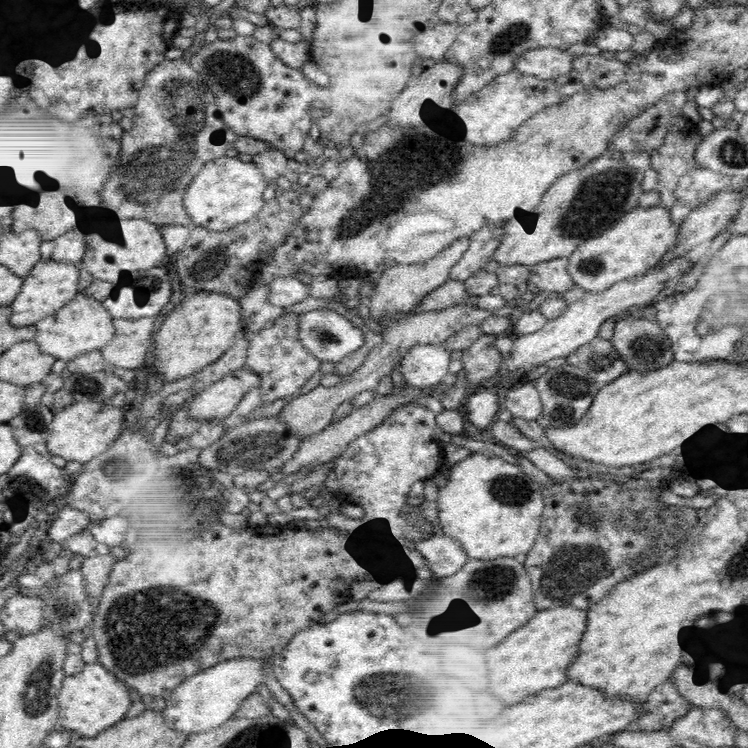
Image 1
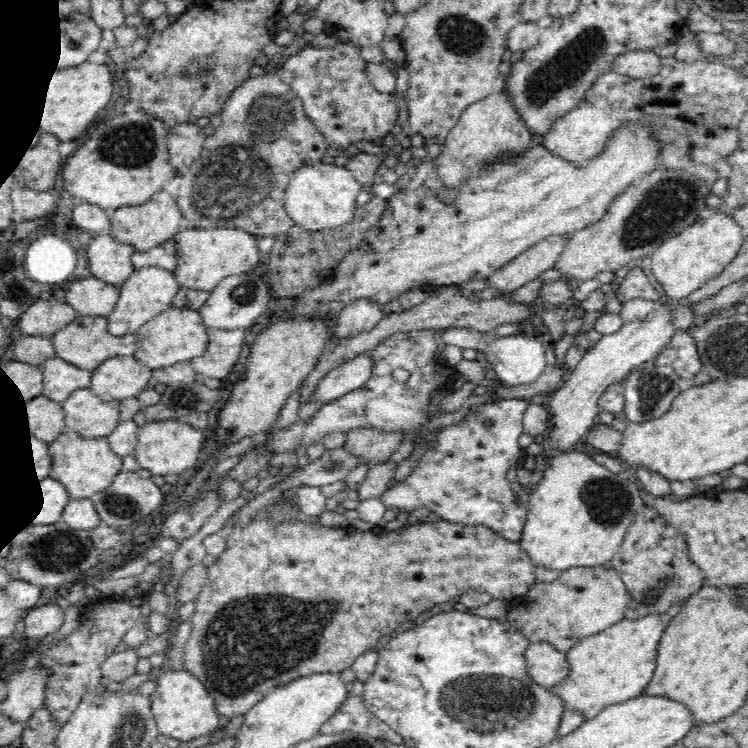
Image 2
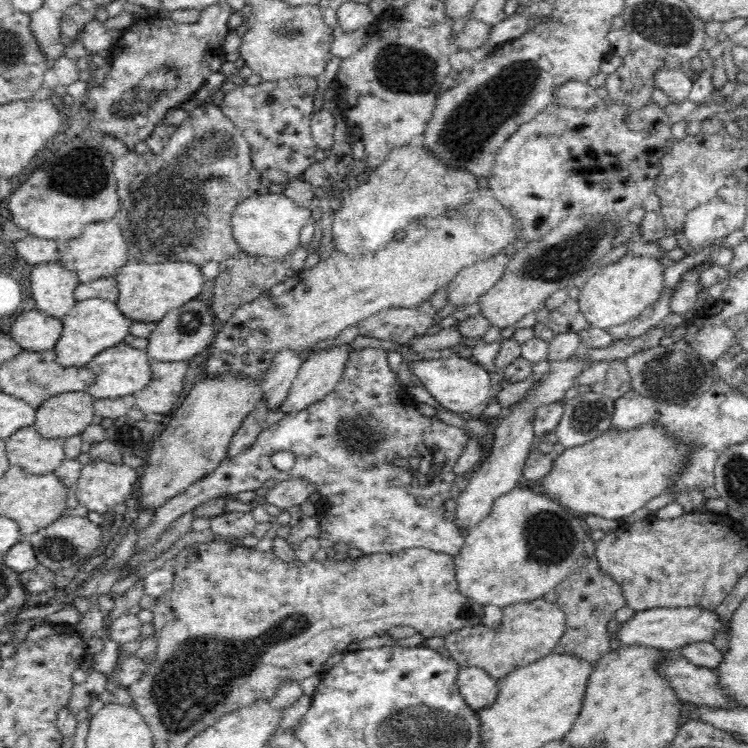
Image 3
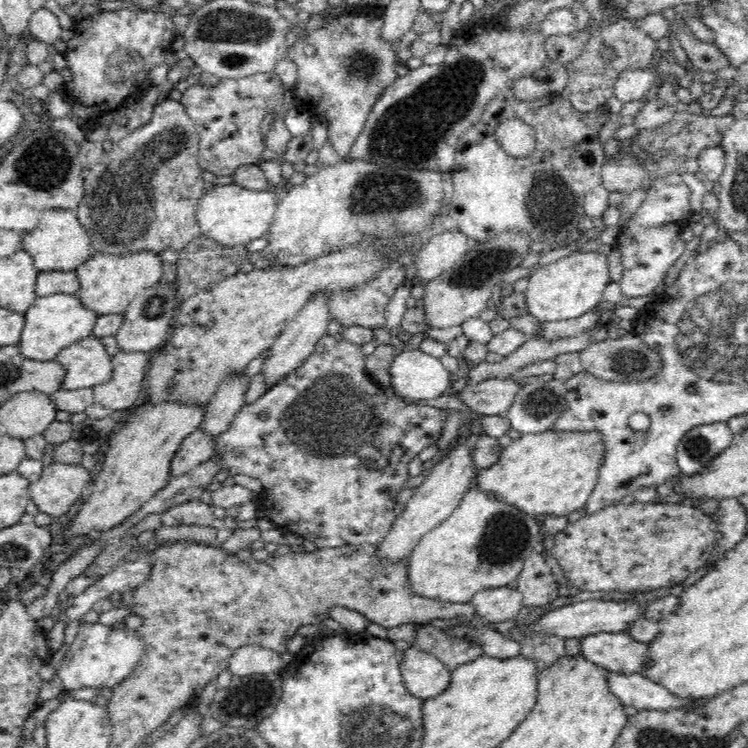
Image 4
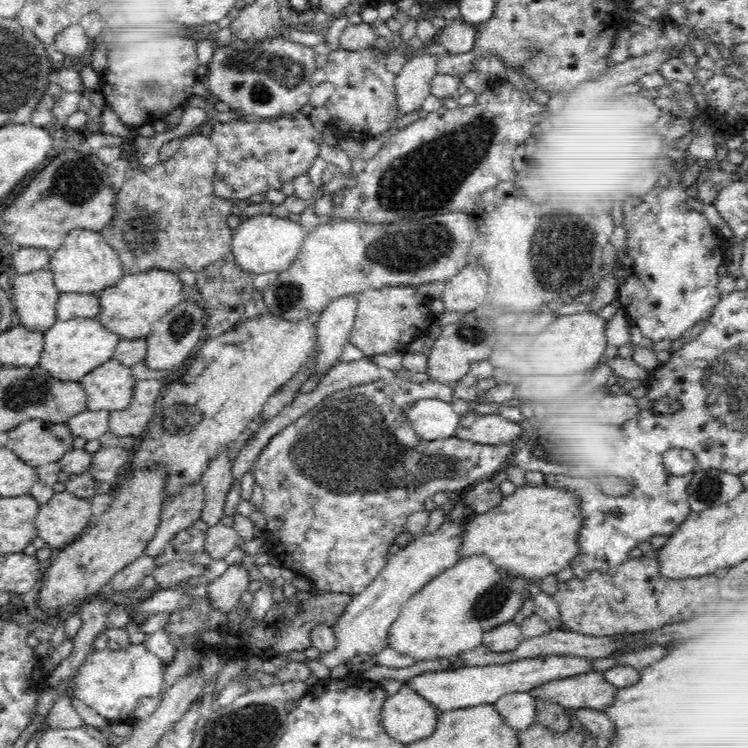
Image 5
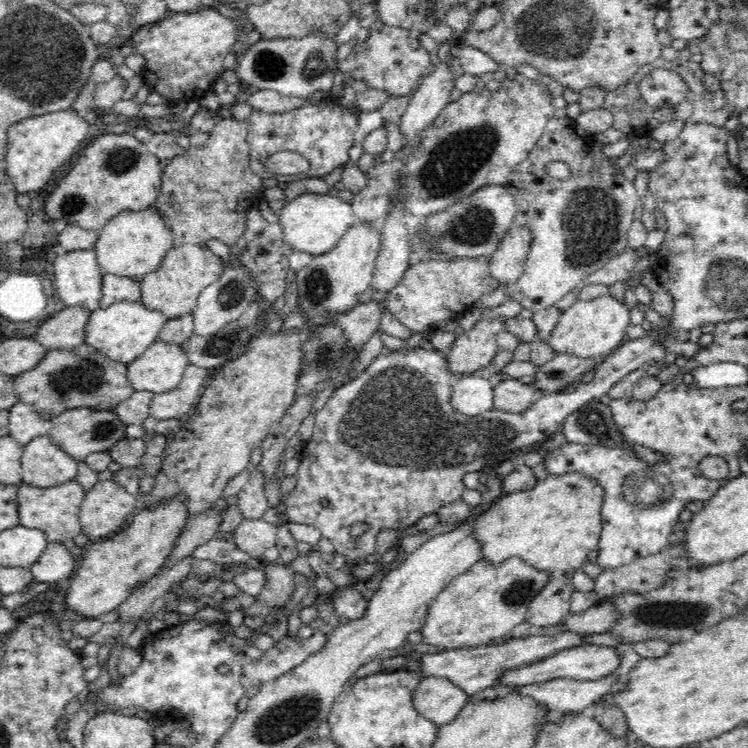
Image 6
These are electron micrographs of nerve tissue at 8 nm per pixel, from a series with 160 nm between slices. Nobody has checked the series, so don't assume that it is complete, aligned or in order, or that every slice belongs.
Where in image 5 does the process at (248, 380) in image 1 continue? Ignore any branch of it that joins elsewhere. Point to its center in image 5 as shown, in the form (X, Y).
(334, 325)

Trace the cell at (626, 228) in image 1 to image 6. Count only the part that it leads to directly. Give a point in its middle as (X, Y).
(594, 328)

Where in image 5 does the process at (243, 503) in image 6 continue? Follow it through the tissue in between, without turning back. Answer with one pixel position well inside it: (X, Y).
(219, 478)

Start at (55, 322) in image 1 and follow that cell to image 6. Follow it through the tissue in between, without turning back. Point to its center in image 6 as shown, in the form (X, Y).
(159, 370)

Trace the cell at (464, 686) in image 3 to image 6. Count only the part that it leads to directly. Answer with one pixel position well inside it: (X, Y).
(439, 701)

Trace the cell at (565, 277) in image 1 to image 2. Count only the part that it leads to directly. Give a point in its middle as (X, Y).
(635, 286)

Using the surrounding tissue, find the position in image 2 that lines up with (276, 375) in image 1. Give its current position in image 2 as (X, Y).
(370, 384)

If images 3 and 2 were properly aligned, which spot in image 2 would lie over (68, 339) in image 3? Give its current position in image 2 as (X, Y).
(126, 301)

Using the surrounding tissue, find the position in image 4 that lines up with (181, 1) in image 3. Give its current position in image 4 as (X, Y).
(134, 0)

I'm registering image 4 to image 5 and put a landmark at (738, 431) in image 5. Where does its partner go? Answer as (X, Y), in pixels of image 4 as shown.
(724, 375)

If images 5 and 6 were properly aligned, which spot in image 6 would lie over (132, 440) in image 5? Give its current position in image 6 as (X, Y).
(176, 426)

